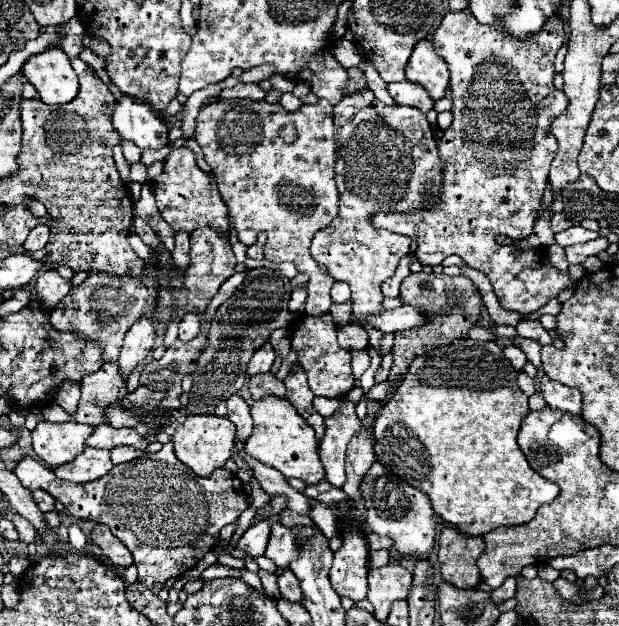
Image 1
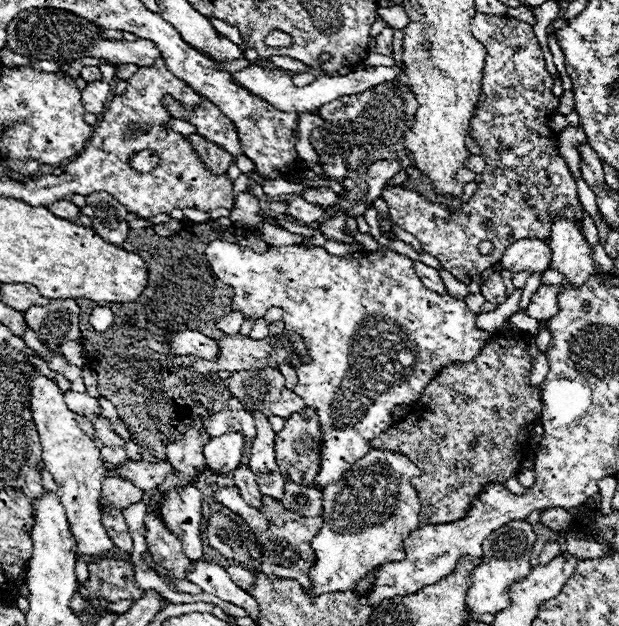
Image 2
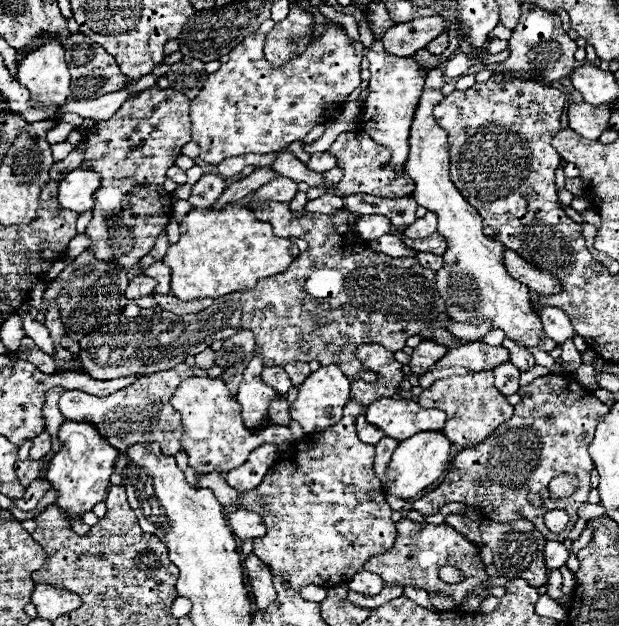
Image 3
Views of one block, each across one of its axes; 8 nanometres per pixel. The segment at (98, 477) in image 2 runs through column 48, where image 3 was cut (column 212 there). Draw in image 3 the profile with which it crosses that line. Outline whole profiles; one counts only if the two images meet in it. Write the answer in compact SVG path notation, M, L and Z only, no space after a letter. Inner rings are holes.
M212 378L184 380L170 398L170 402L182 416L184 426L182 448L188 452L190 466L196 470L198 476L210 472L228 472L232 468L242 466L248 460L248 454L264 442L280 444L292 440L292 432L288 426L276 426L276 428L268 426L260 434L252 434L250 430L246 430L242 422L242 408L236 402L236 398L230 396L230 390L222 380Z

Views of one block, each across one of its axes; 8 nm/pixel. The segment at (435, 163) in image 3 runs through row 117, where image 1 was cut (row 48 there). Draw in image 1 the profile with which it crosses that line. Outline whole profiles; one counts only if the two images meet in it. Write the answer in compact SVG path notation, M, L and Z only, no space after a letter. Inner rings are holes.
M420 40L414 46L414 52L406 66L406 78L426 88L432 100L438 100L444 96L448 88L450 72L446 62L440 56L436 56L430 40Z

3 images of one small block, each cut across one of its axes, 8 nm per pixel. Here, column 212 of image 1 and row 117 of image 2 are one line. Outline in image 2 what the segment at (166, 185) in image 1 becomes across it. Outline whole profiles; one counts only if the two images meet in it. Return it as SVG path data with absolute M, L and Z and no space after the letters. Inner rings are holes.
M200 96L200 98L202 98L202 104L194 110L184 110L170 98L166 98L164 104L172 112L172 116L194 124L198 128L198 134L202 134L210 142L222 146L232 156L240 156L242 148L240 148L240 138L238 138L238 130L236 130L234 122L228 116L224 116L218 110L218 106L208 102L204 96Z

